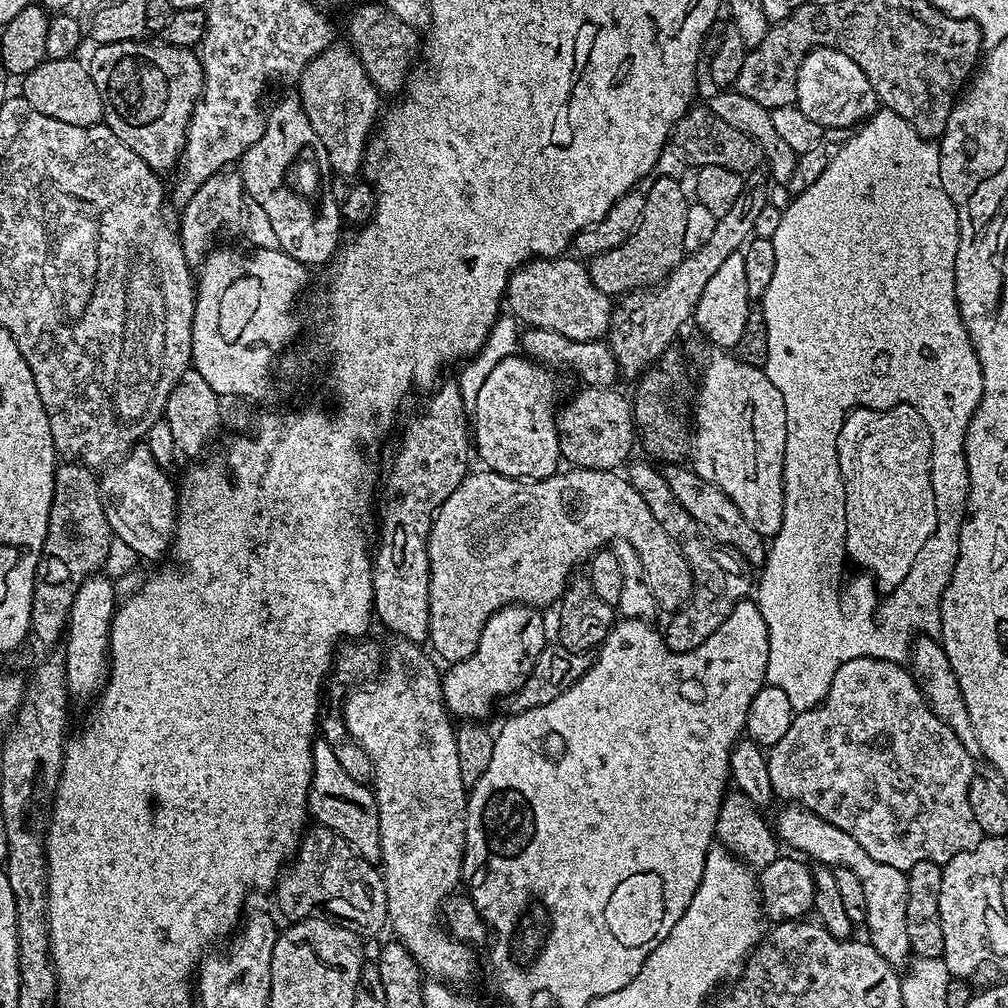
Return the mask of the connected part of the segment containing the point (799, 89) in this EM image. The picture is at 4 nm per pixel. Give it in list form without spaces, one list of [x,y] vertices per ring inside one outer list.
[[[817,46],[800,59],[800,67],[796,69],[795,105],[825,130],[851,129],[878,110],[878,101],[870,86],[870,78],[862,74],[862,66],[858,66],[854,58],[835,46]]]

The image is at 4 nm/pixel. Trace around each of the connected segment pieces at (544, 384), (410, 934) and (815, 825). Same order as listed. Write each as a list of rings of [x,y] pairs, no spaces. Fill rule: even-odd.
[[[513,354],[507,356],[502,362],[498,362],[498,366],[494,366],[494,370],[490,370],[490,378],[486,378],[486,383],[482,386],[482,390],[478,390],[478,398],[474,405],[474,452],[480,455],[480,460],[485,469],[489,472],[497,472],[503,476],[509,476],[515,480],[547,480],[557,475],[556,467],[562,464],[560,454],[560,430],[558,427],[558,416],[556,408],[556,384],[548,377],[549,369],[543,364],[535,363],[523,355]]]
[[[401,639],[395,643],[389,652],[387,649],[382,671],[369,683],[372,685],[357,687],[343,697],[344,724],[349,734],[360,743],[361,750],[372,759],[370,787],[376,793],[387,919],[390,924],[392,920],[395,939],[406,946],[421,973],[428,975],[429,972],[433,981],[460,986],[456,984],[475,974],[476,956],[472,953],[471,943],[446,930],[442,923],[442,909],[455,893],[452,891],[462,884],[469,789],[462,782],[462,774],[458,774],[457,729],[452,728],[453,721],[444,706],[442,676],[432,665],[433,657],[427,651],[424,653],[419,643]]]
[[[788,802],[776,812],[774,821],[774,833],[781,845],[789,844],[797,853],[813,852],[819,863],[829,866],[839,866],[854,870],[858,874],[858,882],[862,882],[862,891],[866,894],[866,906],[862,913],[862,919],[868,923],[867,943],[882,954],[882,958],[889,960],[893,966],[907,961],[910,956],[906,932],[906,902],[908,877],[905,872],[894,866],[888,866],[886,862],[875,860],[846,834],[846,830],[838,830],[830,822],[826,822],[818,814],[814,814],[801,804]],[[800,851],[800,852],[799,852]]]

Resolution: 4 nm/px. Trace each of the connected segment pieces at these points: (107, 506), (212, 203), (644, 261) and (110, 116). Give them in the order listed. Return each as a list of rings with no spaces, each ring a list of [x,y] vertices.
[[[137,446],[132,449],[131,452],[128,453],[127,456],[124,457],[122,460],[117,460],[115,463],[111,465],[103,473],[102,479],[100,480],[100,493],[104,496],[104,509],[106,510],[106,522],[110,522],[110,530],[112,531],[113,537],[117,541],[120,540],[122,543],[125,544],[126,547],[129,548],[132,552],[137,552],[138,555],[141,556],[144,560],[160,560],[165,555],[166,557],[169,555],[170,549],[172,547],[172,541],[176,535],[176,514],[178,511],[178,492],[177,489],[174,487],[172,488],[172,484],[168,481],[167,476],[165,475],[165,469],[159,464],[157,464],[154,456],[151,454],[151,450],[148,446]]]
[[[223,170],[216,172],[212,177],[202,182],[196,193],[187,197],[185,204],[188,205],[185,206],[184,213],[180,216],[178,235],[184,257],[188,260],[189,265],[196,266],[217,247],[218,241],[216,239],[227,228],[234,227],[244,212],[246,193],[239,171]]]
[[[657,175],[655,179],[652,189],[646,192],[648,220],[642,220],[644,228],[639,228],[640,236],[636,236],[636,240],[632,240],[624,252],[632,252],[632,280],[644,280],[644,272],[648,272],[648,280],[653,280],[657,285],[672,273],[673,268],[680,265],[686,255],[684,239],[690,196],[684,193],[676,176]]]
[[[139,39],[99,45],[92,60],[87,61],[88,73],[90,78],[94,78],[94,86],[98,86],[98,94],[104,103],[103,123],[107,124],[108,129],[118,134],[118,138],[122,138],[122,142],[126,142],[126,146],[130,146],[130,150],[141,156],[153,170],[172,168],[175,164],[177,167],[184,154],[192,111],[204,95],[203,66],[193,49],[163,42],[144,43],[143,39]]]

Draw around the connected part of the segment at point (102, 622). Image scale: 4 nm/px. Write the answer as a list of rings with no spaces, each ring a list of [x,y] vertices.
[[[104,574],[88,578],[75,595],[64,644],[68,690],[75,697],[97,695],[107,681],[110,667],[109,634],[112,632],[112,620],[117,607],[115,585],[110,578],[108,580],[104,577]]]

